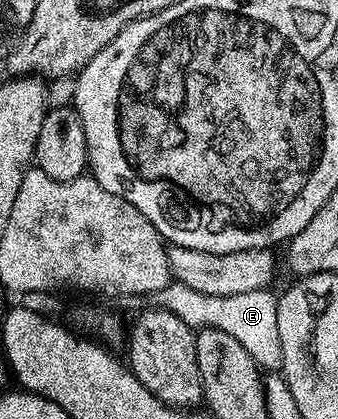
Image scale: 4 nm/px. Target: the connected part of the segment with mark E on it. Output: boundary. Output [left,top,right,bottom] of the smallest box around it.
[147,280,282,372]

